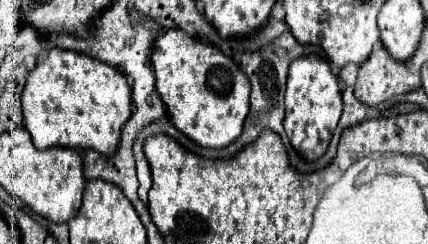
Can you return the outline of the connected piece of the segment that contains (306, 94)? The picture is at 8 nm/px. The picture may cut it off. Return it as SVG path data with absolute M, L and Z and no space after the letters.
M305 55L301 59L295 59L289 67L283 125L291 145L307 161L315 161L327 151L341 113L343 113L343 101L341 101L339 79L337 75L333 75L329 63L319 55Z

